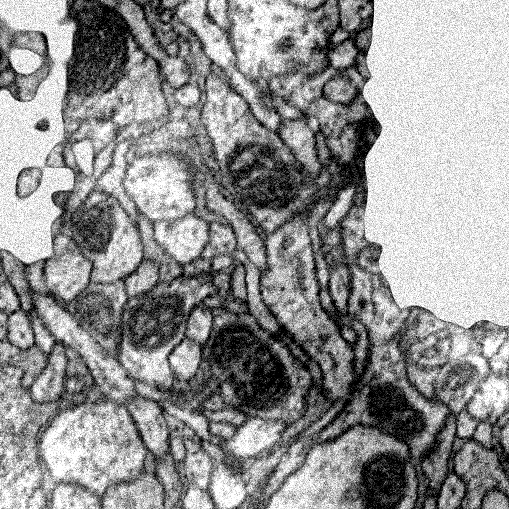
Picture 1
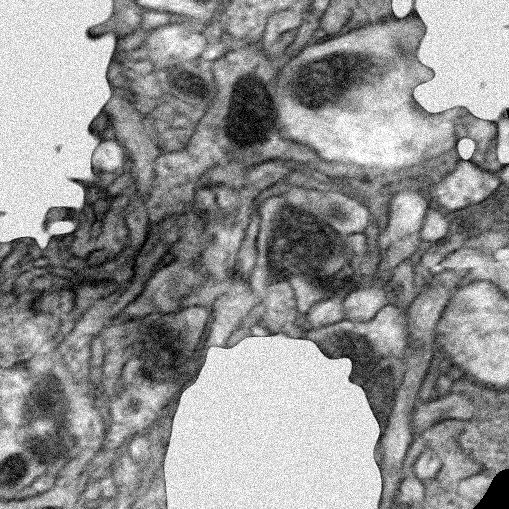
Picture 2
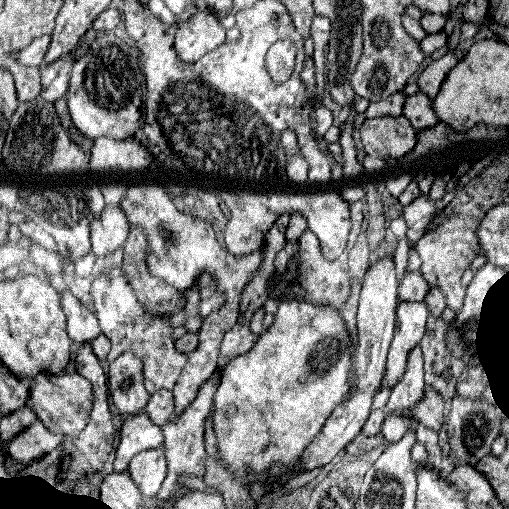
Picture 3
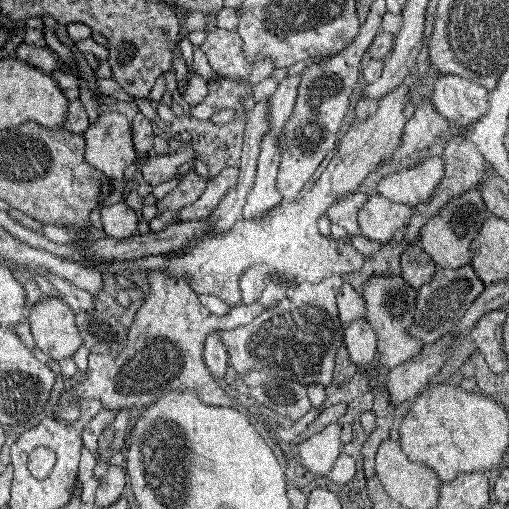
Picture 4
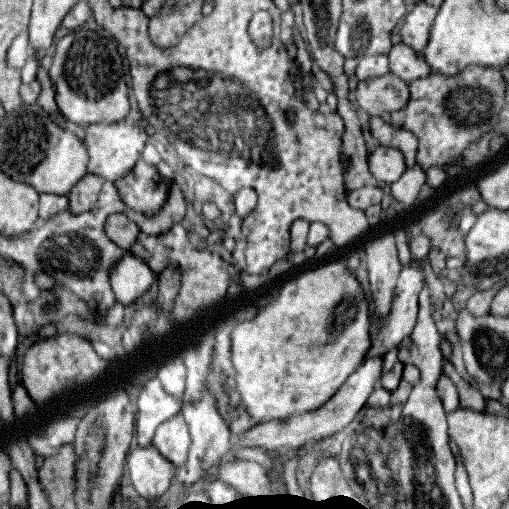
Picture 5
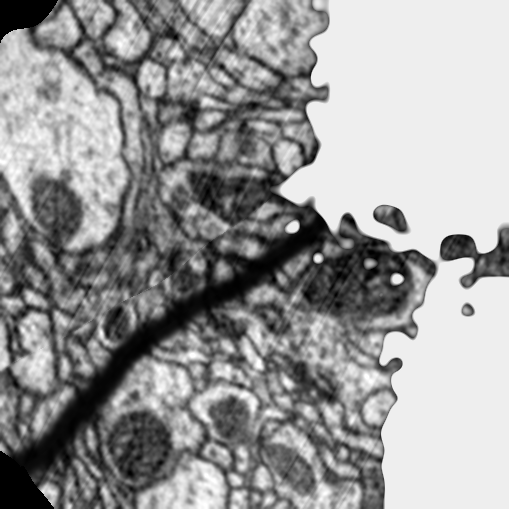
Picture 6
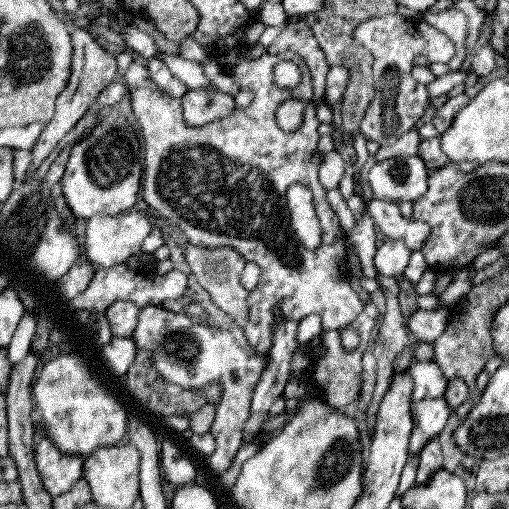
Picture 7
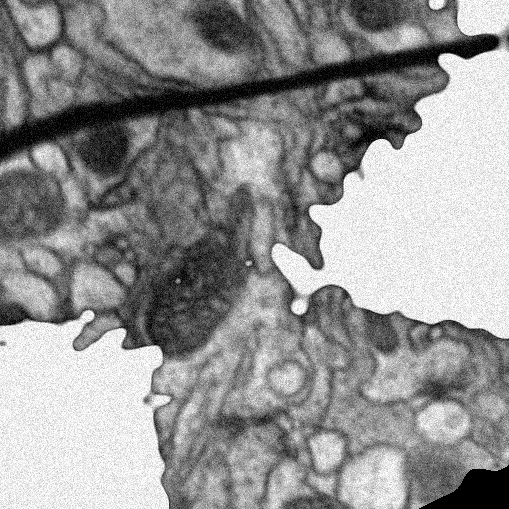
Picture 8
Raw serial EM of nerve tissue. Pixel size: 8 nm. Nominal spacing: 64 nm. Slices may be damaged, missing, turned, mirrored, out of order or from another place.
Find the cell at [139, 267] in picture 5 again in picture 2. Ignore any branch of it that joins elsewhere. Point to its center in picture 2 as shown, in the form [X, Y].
[362, 303]

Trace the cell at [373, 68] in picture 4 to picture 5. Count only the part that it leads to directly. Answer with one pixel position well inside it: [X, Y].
[77, 17]

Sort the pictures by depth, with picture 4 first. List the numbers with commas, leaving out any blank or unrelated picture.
4, 2, 1, 6, 8, 7, 3, 5

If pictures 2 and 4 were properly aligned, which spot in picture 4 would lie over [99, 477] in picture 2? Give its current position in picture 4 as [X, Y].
[382, 20]

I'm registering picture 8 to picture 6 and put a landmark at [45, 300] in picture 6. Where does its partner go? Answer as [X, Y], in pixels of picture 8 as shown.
[301, 52]

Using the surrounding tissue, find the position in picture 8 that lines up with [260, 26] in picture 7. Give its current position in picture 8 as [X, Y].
[280, 434]

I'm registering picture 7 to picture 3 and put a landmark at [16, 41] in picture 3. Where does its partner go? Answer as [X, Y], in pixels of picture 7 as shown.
[14, 124]

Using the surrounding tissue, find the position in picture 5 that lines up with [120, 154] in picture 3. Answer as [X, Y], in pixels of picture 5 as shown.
[115, 141]

